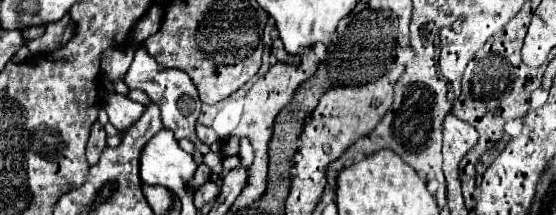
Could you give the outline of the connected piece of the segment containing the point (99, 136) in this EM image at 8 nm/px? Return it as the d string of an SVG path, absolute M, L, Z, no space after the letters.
M95 122L93 128L91 128L89 144L87 144L87 162L89 162L89 166L95 166L95 162L99 162L99 156L101 156L103 148L107 148L107 134L105 134L103 126L99 122Z

